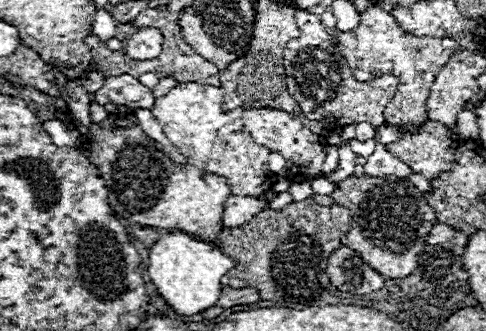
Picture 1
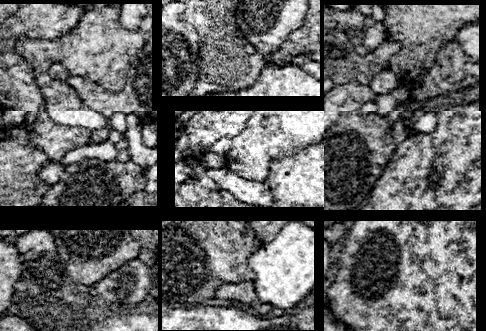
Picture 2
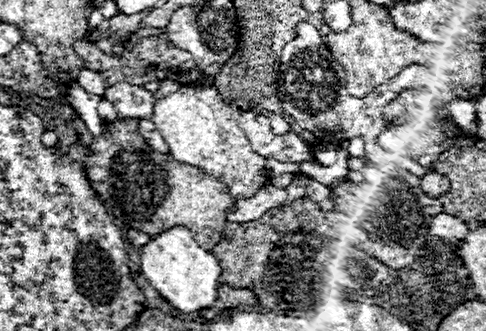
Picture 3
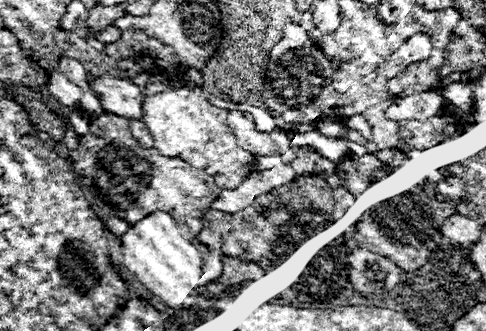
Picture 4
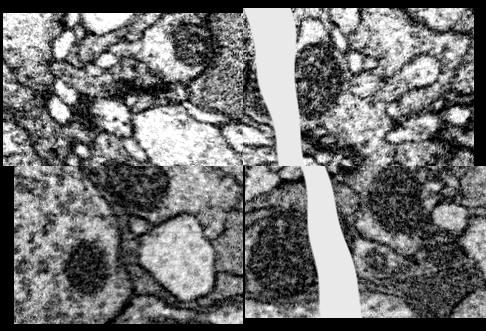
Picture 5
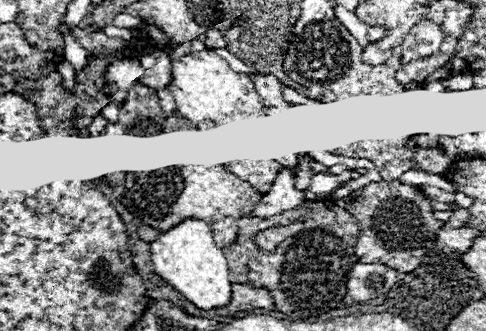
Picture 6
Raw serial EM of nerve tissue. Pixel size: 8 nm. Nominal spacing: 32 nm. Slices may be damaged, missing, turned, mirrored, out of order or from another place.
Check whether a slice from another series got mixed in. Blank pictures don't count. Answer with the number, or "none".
none

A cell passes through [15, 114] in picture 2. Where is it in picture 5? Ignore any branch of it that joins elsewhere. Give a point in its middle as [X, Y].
[459, 115]

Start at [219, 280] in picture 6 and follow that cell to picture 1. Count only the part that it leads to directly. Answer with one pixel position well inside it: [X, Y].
[188, 274]

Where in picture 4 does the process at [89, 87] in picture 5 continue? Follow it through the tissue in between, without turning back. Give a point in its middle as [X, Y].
[136, 52]

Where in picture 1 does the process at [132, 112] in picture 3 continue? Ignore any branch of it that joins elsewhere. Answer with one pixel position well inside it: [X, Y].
[125, 91]

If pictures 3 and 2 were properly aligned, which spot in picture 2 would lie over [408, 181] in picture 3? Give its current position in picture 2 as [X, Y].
[74, 172]

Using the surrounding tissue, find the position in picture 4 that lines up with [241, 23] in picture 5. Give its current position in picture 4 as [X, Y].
[246, 9]

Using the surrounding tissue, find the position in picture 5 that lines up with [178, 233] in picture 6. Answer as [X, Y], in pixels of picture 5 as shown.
[168, 226]

